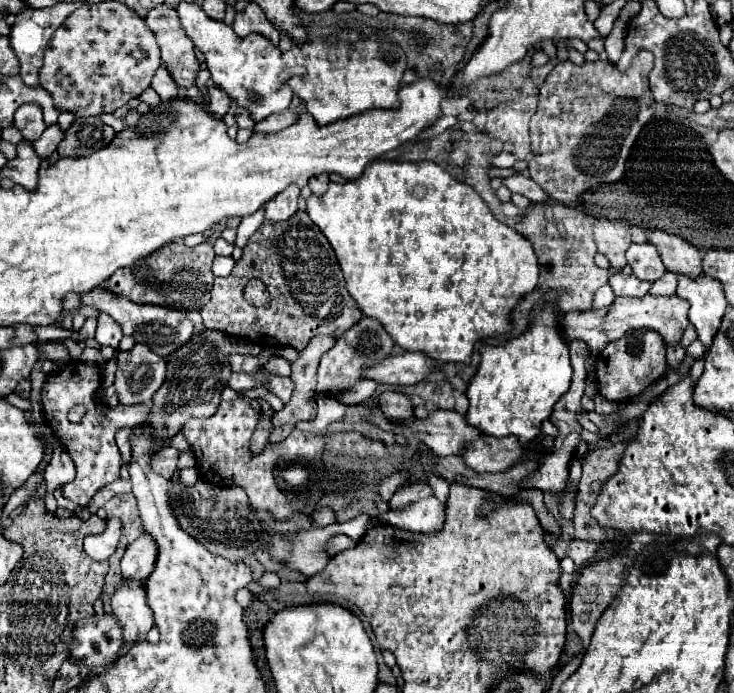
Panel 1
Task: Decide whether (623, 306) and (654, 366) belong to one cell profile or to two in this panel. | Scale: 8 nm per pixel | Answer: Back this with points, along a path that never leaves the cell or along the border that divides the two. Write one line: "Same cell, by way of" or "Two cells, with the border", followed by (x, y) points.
Two cells, with the border (595, 358), (612, 341), (621, 339), (630, 329), (644, 328), (658, 331), (667, 345)

